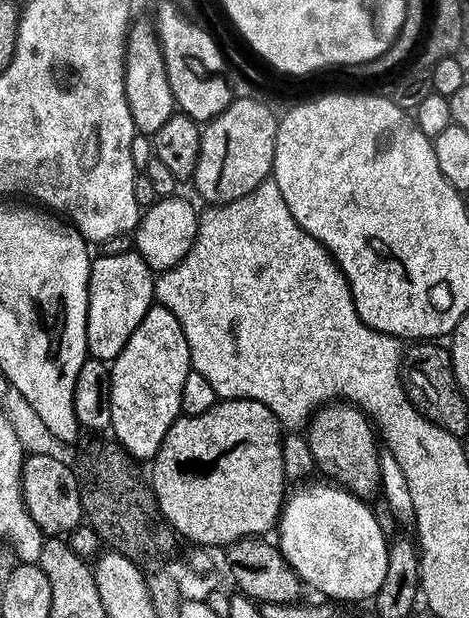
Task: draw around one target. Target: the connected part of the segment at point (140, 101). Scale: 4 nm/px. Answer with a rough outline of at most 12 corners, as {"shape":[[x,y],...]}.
{"shape":[[131,26],[126,92],[153,136],[176,113],[153,26]]}

